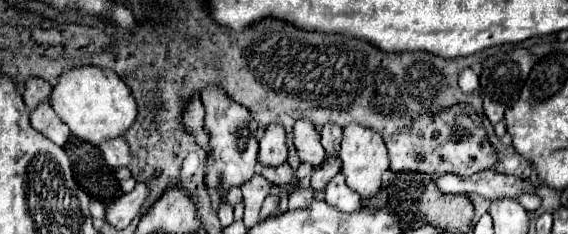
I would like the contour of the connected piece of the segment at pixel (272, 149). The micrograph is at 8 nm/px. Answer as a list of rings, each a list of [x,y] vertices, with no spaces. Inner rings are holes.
[[[276,123],[276,125],[270,125],[262,139],[260,139],[260,153],[258,153],[258,163],[262,167],[278,167],[286,161],[286,153],[288,153],[288,147],[286,147],[286,129]]]

